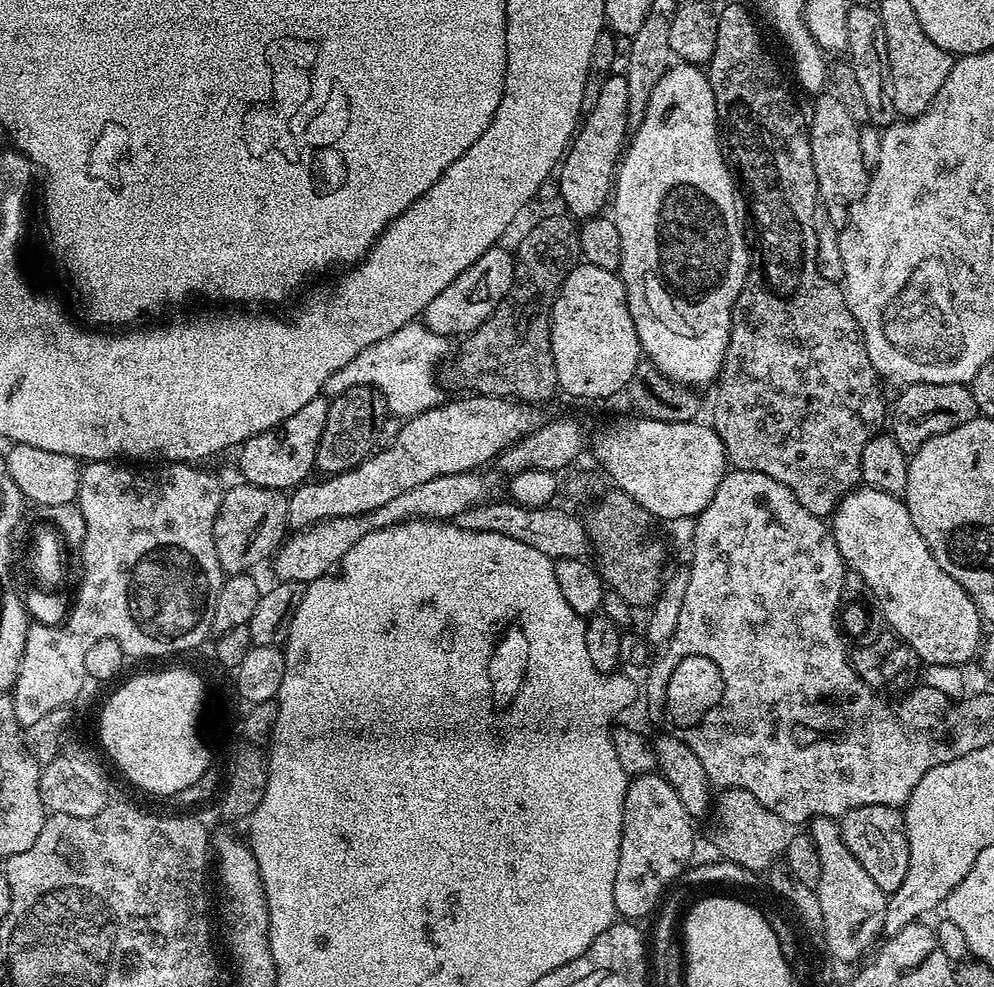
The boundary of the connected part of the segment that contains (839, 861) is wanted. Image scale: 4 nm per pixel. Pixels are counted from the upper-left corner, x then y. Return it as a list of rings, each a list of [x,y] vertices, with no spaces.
[[[814,817],[810,821],[810,835],[814,846],[818,846],[818,858],[822,861],[822,878],[815,891],[822,908],[823,939],[839,958],[855,962],[868,947],[871,949],[881,939],[888,896],[878,886],[878,882],[866,874],[862,862],[858,862],[858,858],[846,850],[839,823],[833,817]]]

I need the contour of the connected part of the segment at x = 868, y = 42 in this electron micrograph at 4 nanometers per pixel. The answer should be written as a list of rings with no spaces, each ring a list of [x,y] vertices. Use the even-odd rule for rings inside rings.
[[[853,3],[846,14],[846,38],[848,39],[847,55],[857,75],[857,82],[866,98],[869,118],[873,125],[887,126],[896,123],[898,117],[894,110],[892,83],[888,77],[888,47],[886,30],[882,27],[882,18],[875,7],[868,4]]]

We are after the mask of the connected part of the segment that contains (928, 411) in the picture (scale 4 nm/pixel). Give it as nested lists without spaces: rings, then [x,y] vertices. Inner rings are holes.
[[[909,384],[899,390],[896,401],[890,404],[890,434],[906,454],[917,452],[930,438],[946,434],[978,415],[974,394],[967,384]]]

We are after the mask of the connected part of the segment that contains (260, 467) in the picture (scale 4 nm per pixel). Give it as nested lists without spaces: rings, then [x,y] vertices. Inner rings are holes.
[[[323,395],[315,396],[298,414],[290,414],[276,428],[245,440],[238,448],[240,472],[244,475],[241,477],[256,487],[281,490],[292,490],[305,483],[316,466],[316,451],[322,442],[322,430],[326,430],[328,406],[329,401]]]

